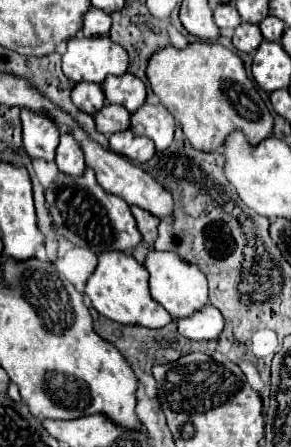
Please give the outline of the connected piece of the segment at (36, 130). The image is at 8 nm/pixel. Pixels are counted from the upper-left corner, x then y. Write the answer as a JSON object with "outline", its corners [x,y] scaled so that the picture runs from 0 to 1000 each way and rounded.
{"outline":[[[72,246],[79,277],[79,331],[107,353],[189,358],[189,331],[203,322],[203,282],[162,251]]]}

